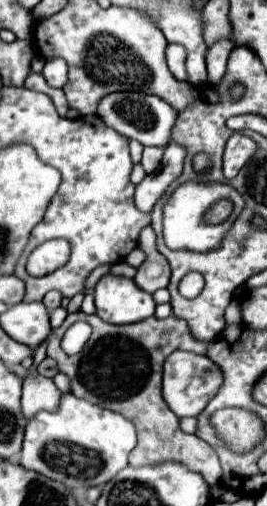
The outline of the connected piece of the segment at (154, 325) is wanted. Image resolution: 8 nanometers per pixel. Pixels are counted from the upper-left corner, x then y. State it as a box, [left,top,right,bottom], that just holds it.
[48,312,222,486]

